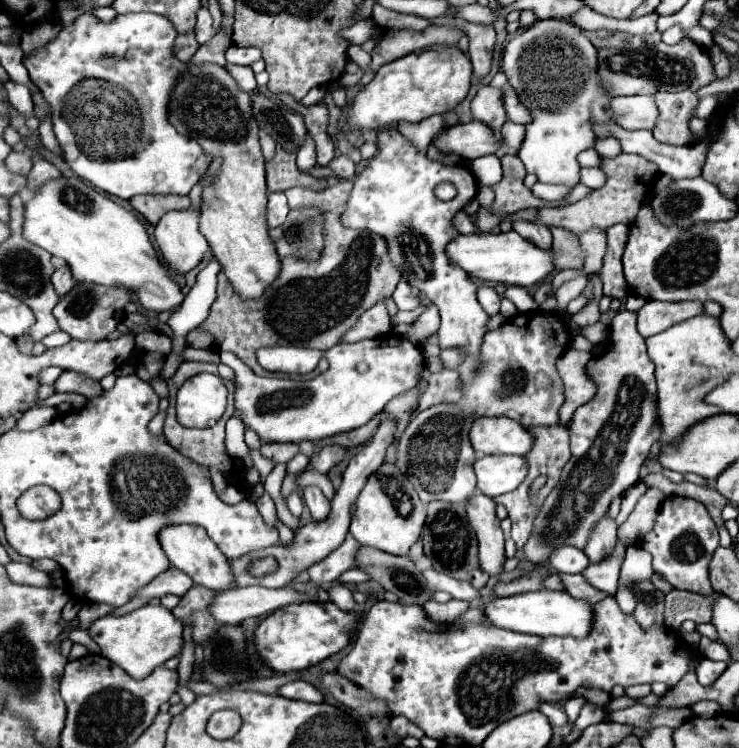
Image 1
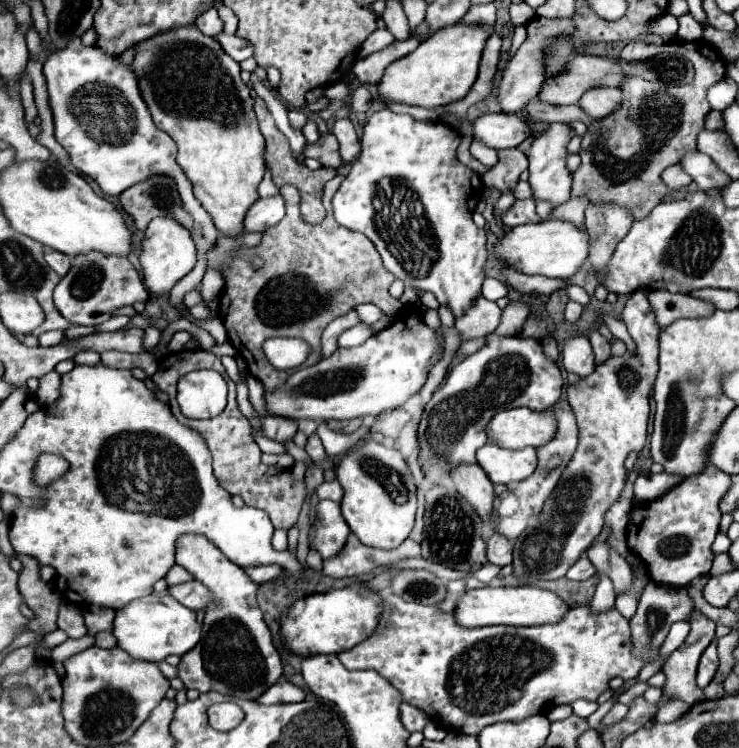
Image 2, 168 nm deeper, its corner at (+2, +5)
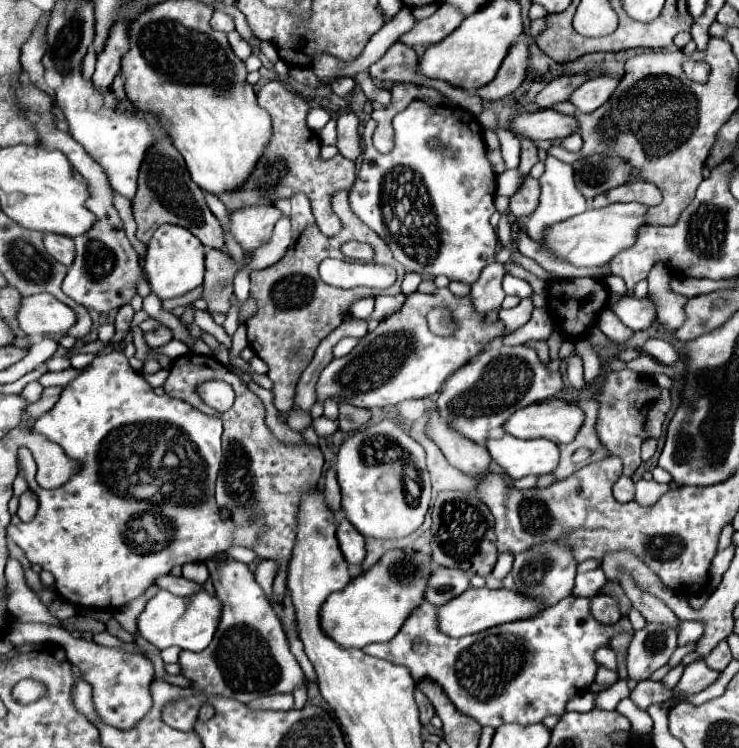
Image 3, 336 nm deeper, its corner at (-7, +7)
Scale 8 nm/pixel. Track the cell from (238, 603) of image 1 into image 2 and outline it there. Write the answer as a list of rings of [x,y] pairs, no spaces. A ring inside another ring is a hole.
[[[187,581],[187,583],[179,583],[179,585],[171,585],[171,587],[167,587],[167,591],[173,599],[177,599],[185,607],[191,607],[193,611],[205,611],[207,605],[211,603],[209,589],[199,581]]]

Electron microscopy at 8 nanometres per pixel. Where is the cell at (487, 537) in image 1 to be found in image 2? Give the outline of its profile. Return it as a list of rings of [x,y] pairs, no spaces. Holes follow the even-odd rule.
[[[455,465],[449,471],[459,495],[463,495],[477,513],[481,513],[485,523],[491,523],[491,511],[493,511],[493,483],[489,481],[489,477],[485,475],[485,471],[477,465]]]

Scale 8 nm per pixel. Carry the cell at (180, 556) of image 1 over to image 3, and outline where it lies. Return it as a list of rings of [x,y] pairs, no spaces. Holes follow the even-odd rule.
[[[224,555],[206,559],[204,563],[210,571],[216,597],[222,601],[222,617],[214,633],[214,641],[204,651],[180,653],[182,675],[190,679],[196,689],[204,689],[202,695],[166,705],[162,719],[180,731],[192,731],[198,709],[208,695],[222,695],[250,703],[266,693],[292,693],[304,683],[304,673],[296,657],[290,653],[282,623],[278,621],[262,587],[256,583],[250,567]]]

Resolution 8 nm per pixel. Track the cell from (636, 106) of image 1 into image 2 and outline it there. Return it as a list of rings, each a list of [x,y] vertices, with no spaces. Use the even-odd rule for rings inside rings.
[[[591,87],[581,99],[579,107],[593,119],[601,119],[613,113],[621,103],[621,91],[617,87]]]

